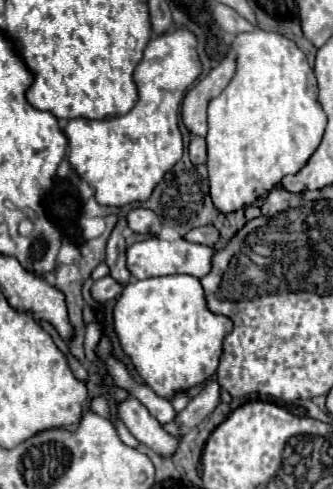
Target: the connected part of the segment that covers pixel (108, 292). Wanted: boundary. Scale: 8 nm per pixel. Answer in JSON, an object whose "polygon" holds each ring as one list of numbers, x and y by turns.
{"polygon":[[105,276,101,280,95,280,93,286,91,286,91,296,95,302,103,304,107,300,113,300,121,294,121,286,111,278,111,276]]}

